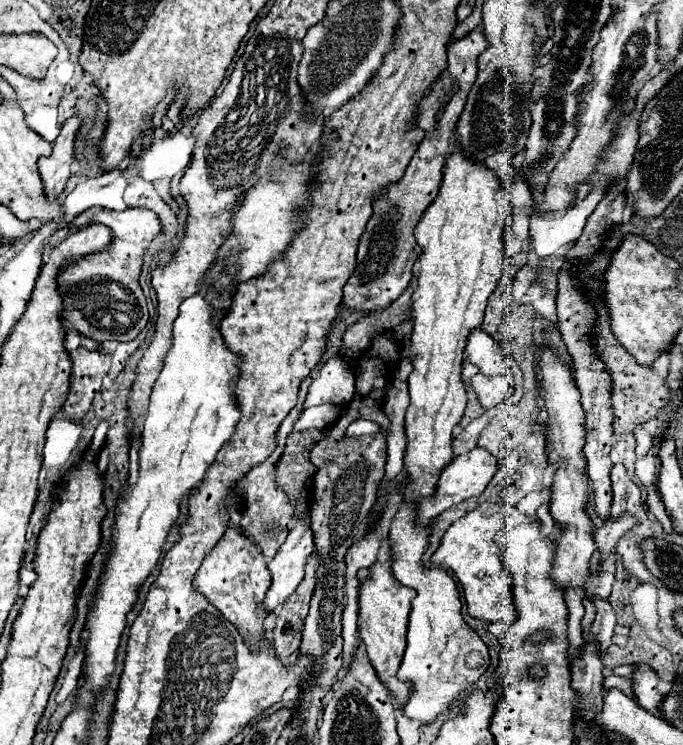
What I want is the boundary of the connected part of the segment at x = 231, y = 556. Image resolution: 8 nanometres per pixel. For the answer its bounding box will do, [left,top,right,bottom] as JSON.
[192,527,270,649]

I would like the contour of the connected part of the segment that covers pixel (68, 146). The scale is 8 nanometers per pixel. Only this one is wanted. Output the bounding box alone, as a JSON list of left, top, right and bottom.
[38,117,80,199]

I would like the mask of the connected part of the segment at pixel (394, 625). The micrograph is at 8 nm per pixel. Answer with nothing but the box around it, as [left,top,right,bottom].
[358,559,416,705]

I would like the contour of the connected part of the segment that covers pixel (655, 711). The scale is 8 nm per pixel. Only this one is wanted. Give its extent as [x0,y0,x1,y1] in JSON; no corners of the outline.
[632,665,662,715]

